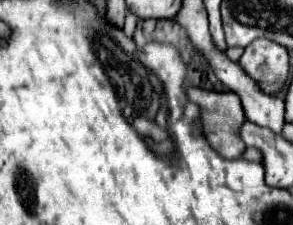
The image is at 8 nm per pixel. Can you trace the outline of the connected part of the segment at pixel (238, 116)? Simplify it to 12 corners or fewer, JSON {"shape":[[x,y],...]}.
{"shape":[[188,87],[204,135],[226,159],[242,157],[246,123],[232,91]]}

